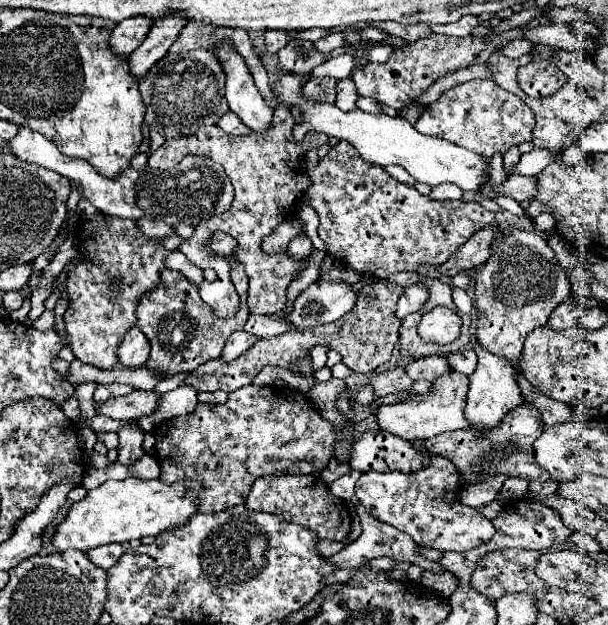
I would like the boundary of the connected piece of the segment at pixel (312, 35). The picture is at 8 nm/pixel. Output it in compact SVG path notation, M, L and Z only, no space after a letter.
M301 30L301 32L289 32L291 38L295 40L309 40L309 42L315 42L319 40L319 36L327 36L329 32L327 30Z

